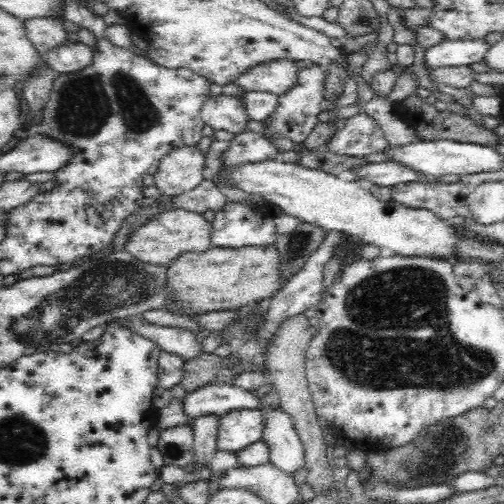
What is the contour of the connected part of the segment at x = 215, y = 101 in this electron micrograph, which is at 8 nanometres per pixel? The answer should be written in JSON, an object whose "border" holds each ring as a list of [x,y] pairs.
{"border":[[[227,95],[211,96],[204,101],[200,115],[205,125],[215,130],[225,130],[233,135],[248,132],[248,114],[239,97]]]}

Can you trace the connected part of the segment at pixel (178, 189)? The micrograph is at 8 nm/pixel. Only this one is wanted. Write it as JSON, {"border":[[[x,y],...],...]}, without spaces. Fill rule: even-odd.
{"border":[[[184,146],[172,150],[167,156],[161,159],[159,170],[154,174],[156,185],[164,195],[176,197],[186,191],[197,188],[204,180],[205,156],[197,146]]]}

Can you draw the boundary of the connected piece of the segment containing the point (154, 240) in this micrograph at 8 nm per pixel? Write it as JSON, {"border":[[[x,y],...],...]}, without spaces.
{"border":[[[182,208],[168,209],[138,227],[125,244],[125,250],[140,262],[168,267],[186,252],[206,252],[211,247],[211,223],[202,213]]]}

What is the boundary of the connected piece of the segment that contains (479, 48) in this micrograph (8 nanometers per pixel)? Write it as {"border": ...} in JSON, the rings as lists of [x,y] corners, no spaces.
{"border":[[[446,40],[427,48],[424,62],[431,71],[440,66],[470,66],[483,60],[489,46],[485,40]]]}

